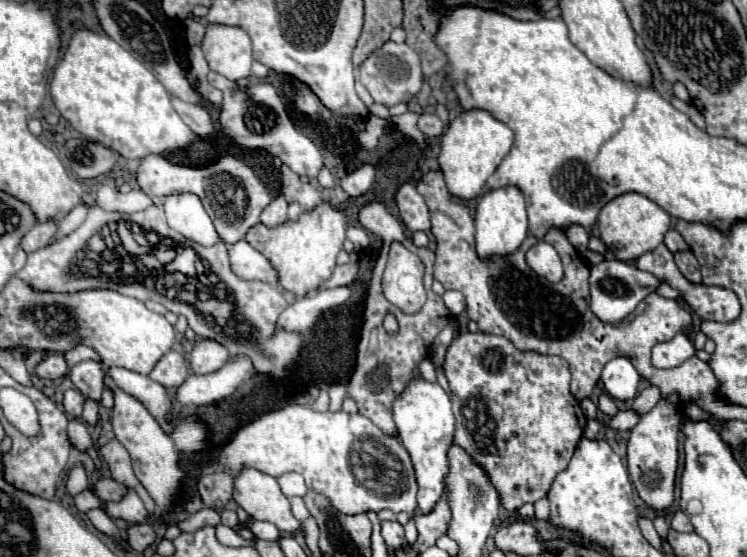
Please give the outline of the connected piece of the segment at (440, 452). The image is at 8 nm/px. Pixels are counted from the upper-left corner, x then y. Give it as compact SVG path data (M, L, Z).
M416 377L396 397L392 405L392 415L398 429L398 437L412 457L416 479L418 479L418 511L416 513L428 513L432 511L434 503L444 493L446 449L454 439L454 413L452 413L450 397L438 383L430 383L426 379Z

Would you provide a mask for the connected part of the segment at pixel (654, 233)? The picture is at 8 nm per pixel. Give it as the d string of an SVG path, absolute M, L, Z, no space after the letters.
M624 193L608 201L598 215L600 239L606 243L610 253L620 261L634 261L638 255L658 247L670 229L670 215L654 201L640 193Z

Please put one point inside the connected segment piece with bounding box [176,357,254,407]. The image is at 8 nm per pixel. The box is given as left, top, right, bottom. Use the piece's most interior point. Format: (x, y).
(202, 390)

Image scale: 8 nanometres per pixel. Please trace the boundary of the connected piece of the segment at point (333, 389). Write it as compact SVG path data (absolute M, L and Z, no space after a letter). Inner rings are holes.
M330 383L328 393L330 393L330 411L338 411L346 397L346 387L342 383Z

